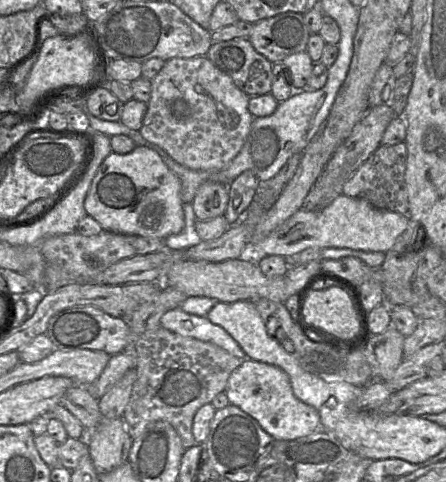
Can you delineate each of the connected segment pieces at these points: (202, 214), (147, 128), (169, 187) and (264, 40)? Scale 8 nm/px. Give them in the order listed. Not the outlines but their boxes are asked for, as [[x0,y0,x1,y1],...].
[[192,181,228,221],[139,56,254,171],[84,146,185,239],[248,12,310,64]]

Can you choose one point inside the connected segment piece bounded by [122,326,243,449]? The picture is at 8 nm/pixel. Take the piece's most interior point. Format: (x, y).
(176, 375)

